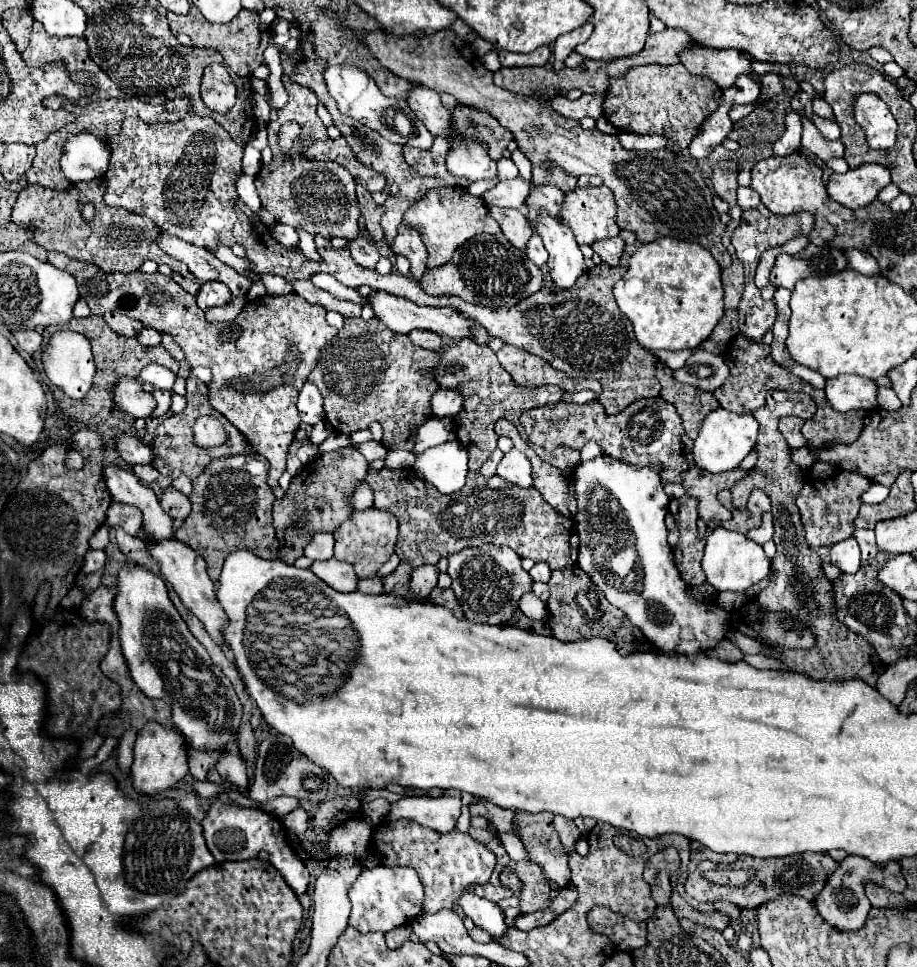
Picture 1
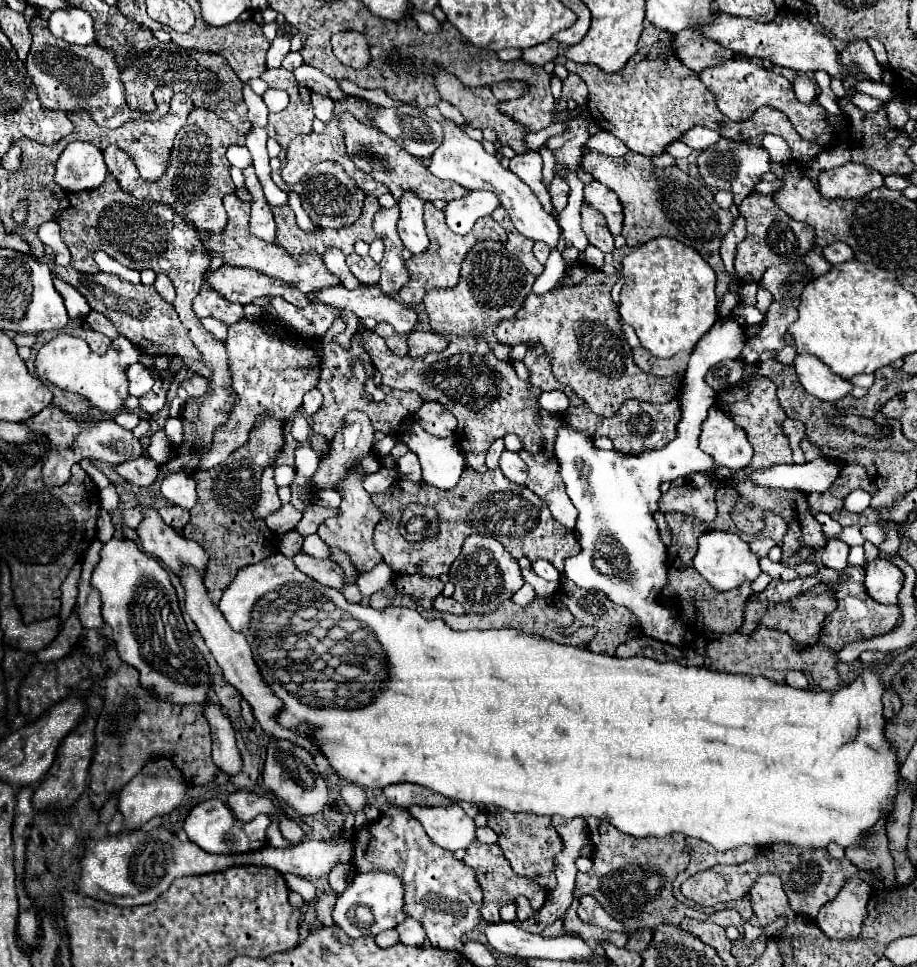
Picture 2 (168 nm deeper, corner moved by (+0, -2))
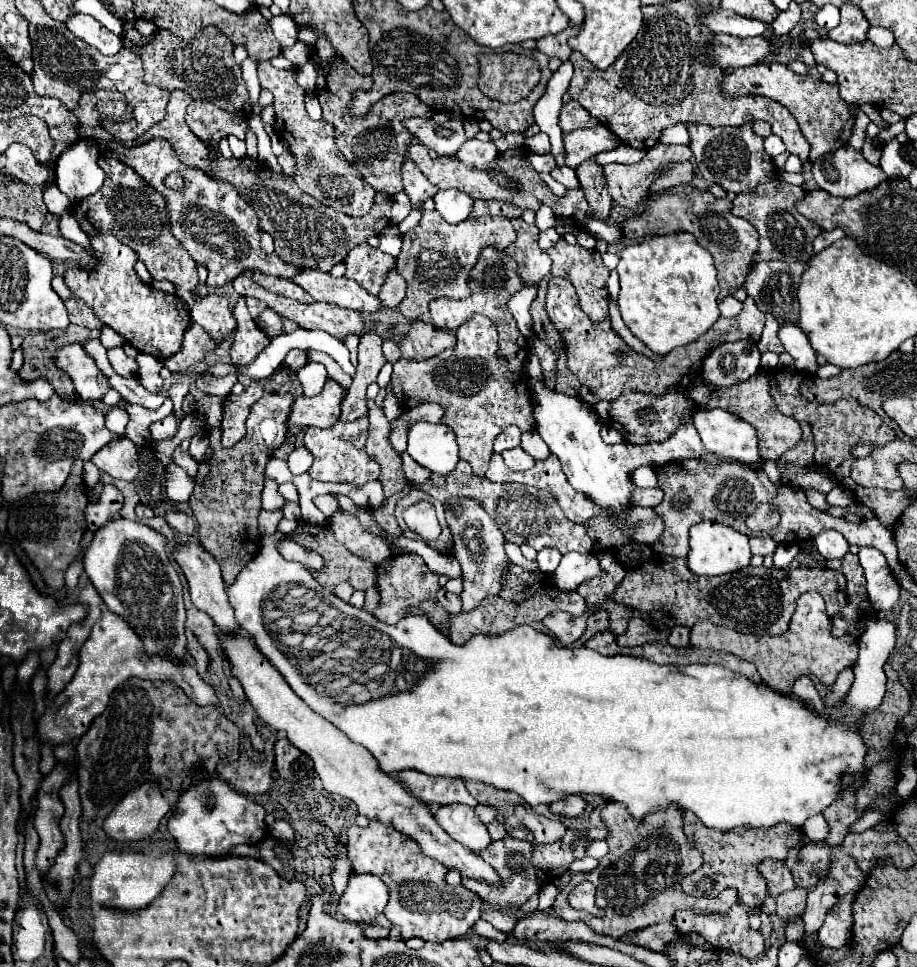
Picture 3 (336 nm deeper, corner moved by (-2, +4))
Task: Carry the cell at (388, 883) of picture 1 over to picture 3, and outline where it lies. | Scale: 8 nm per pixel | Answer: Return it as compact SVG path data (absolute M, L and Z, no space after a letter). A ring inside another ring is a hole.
M350 875L348 887L338 901L338 913L354 923L370 923L384 913L388 887L376 875Z

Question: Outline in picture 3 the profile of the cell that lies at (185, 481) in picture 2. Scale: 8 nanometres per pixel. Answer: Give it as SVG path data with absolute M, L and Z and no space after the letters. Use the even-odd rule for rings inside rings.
M170 463L164 473L164 489L166 497L174 503L186 503L192 495L194 479L176 463Z

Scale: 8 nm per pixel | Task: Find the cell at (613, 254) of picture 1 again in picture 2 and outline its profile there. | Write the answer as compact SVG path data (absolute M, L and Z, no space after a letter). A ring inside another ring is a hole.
M582 205L582 231L586 233L590 245L598 247L602 253L614 251L614 239L606 227L606 219L590 205Z

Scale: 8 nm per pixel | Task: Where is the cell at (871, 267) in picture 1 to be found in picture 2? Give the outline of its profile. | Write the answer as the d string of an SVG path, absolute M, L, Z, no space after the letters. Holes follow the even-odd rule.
M834 241L832 245L826 245L822 249L822 257L830 263L830 265L836 265L836 263L844 263L848 259L854 257L852 249L848 245L844 245L842 241Z

